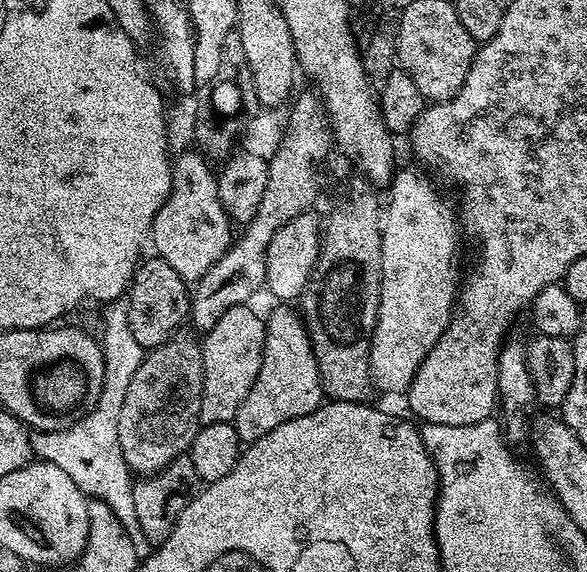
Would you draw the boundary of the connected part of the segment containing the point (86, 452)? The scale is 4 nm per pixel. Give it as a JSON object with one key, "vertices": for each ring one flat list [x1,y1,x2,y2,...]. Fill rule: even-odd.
{"vertices":[[127,299,109,300,103,308,104,333,99,333,98,339,104,352,104,381,98,402,78,423,63,428,61,432,32,432,30,439,32,451,39,459,58,466,58,470,74,481,74,486,78,486,85,496,106,502,106,506,114,510,130,542,134,542,134,550,137,554,144,554,149,551,150,545,146,534,142,534,142,526,134,510,134,473,122,458,122,446,118,446,118,414,122,414,126,389,134,374,138,374,138,366,142,366,146,349,134,339,134,333,130,330]]}

